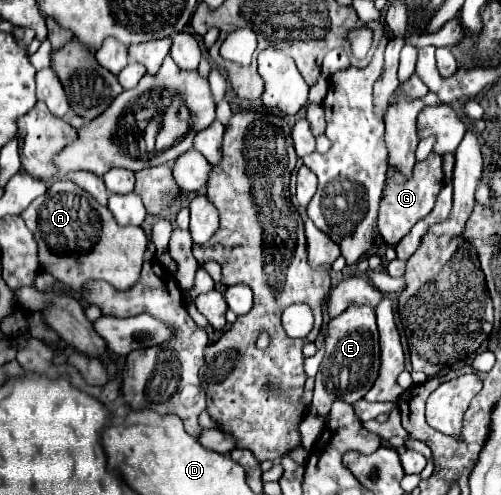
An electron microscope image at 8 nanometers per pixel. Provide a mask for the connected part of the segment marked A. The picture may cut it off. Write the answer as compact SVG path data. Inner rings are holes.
M68 178L56 180L46 194L36 198L22 214L20 214L34 234L34 240L38 244L38 260L40 268L48 274L52 274L56 280L66 284L76 296L80 292L86 292L90 280L104 280L112 284L116 290L130 290L140 278L140 270L144 264L144 252L148 246L148 238L140 226L118 226L114 216L106 206L100 206L86 190L80 190L76 184L72 184Z

